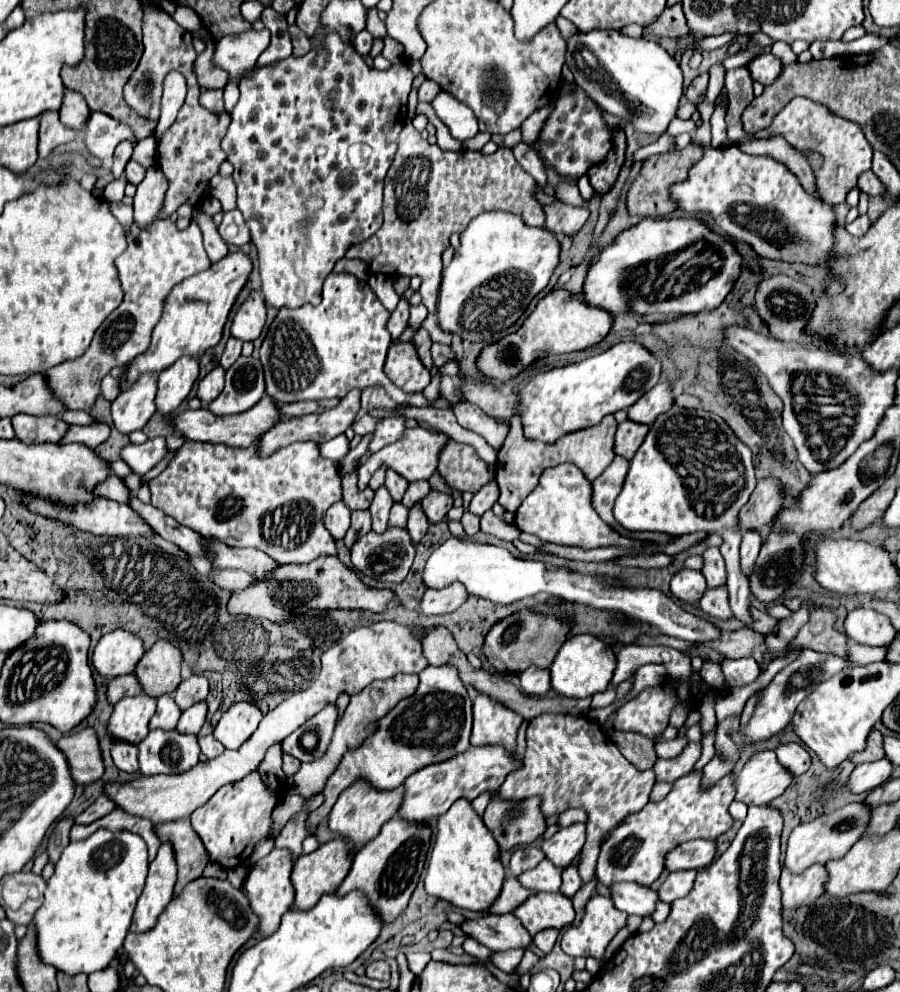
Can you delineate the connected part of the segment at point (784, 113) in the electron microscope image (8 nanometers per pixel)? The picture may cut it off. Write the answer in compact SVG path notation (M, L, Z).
M796 97L792 99L772 121L770 127L758 131L756 139L768 139L780 135L784 137L794 149L804 153L818 153L822 155L822 165L814 169L816 177L816 191L828 205L838 205L846 201L846 195L852 187L856 187L856 181L860 173L868 171L872 165L872 147L866 141L860 125L846 121L842 117L832 115L824 105L818 105L810 99Z

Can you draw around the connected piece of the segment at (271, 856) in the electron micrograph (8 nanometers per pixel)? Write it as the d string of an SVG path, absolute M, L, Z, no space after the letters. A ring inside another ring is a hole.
M272 849L264 859L260 859L248 873L242 891L244 895L250 899L250 907L252 911L256 911L256 915L260 917L260 925L258 929L264 933L264 937L272 935L278 927L280 927L280 919L282 915L292 907L294 903L294 887L290 883L290 871L294 865L294 857L292 853L288 853L288 849Z

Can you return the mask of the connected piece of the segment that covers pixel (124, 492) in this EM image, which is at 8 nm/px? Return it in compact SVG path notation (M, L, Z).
M99 483L95 489L94 493L98 497L114 500L120 503L129 503L130 497L132 496L129 489L126 487L120 488L105 488L102 487L102 483Z

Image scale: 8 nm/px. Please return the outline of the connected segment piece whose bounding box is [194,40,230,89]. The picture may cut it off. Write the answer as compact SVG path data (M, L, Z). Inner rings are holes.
M205 41L206 51L202 55L198 55L196 63L194 63L194 71L198 75L198 83L204 89L224 89L228 85L228 73L220 67L214 65L212 61L212 53L214 53L214 43Z

